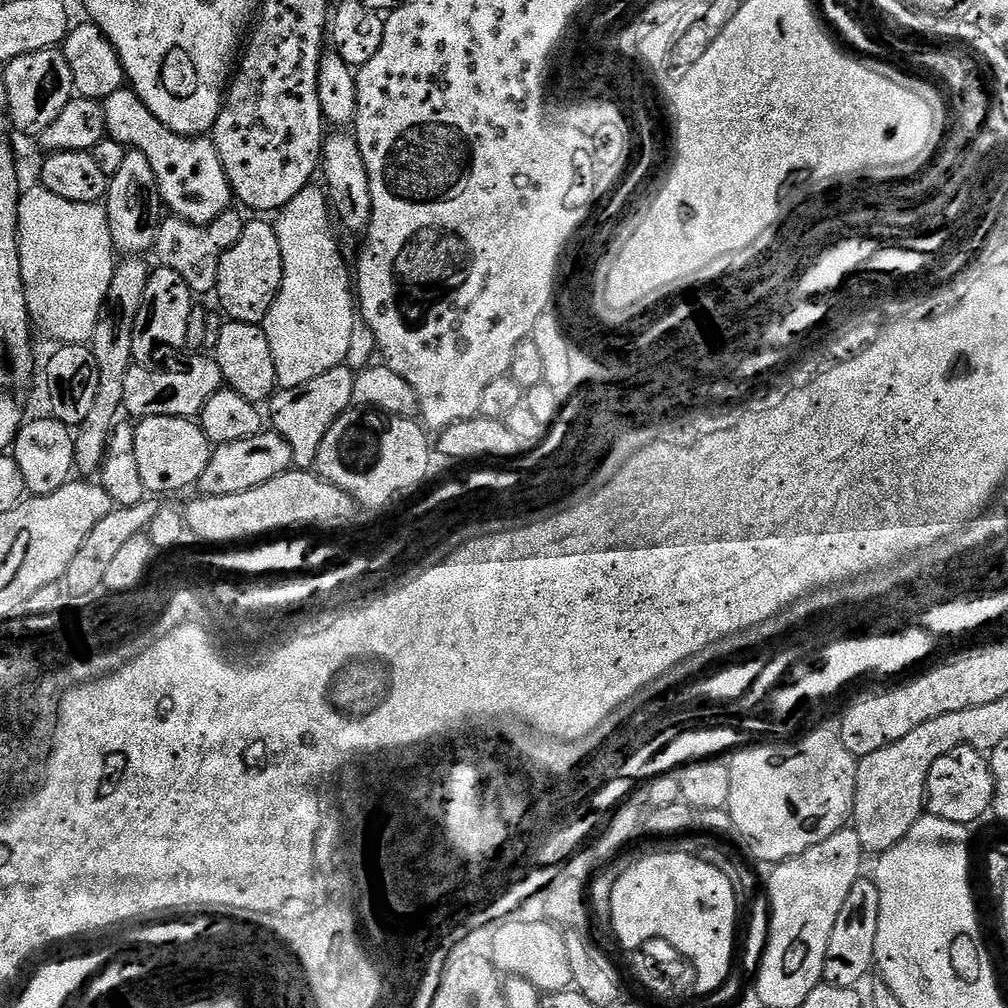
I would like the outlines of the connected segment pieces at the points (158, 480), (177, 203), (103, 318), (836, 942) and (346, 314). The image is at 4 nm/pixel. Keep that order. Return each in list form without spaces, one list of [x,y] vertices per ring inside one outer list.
[[[155,416],[139,421],[135,425],[134,455],[138,458],[138,470],[142,474],[145,493],[180,492],[183,488],[199,485],[202,470],[206,470],[206,462],[210,462],[214,445],[206,438],[195,419],[186,416]]]
[[[128,86],[119,88],[117,92],[110,94],[108,99],[103,101],[103,105],[104,126],[107,135],[129,150],[146,154],[146,158],[154,170],[154,178],[158,182],[163,207],[171,215],[180,216],[191,224],[209,224],[223,212],[229,211],[231,204],[228,203],[233,203],[234,200],[232,187],[226,178],[226,170],[222,170],[218,150],[212,144],[211,139],[204,136],[183,136],[178,134],[158,119],[156,114],[150,111],[148,105],[141,102],[139,96]]]
[[[125,257],[117,263],[110,290],[100,311],[98,326],[94,326],[94,338],[90,341],[90,347],[94,354],[94,362],[98,362],[98,394],[94,398],[94,407],[90,409],[90,414],[86,414],[86,418],[74,432],[76,468],[79,471],[99,473],[108,438],[122,416],[126,370],[130,370],[134,363],[134,322],[142,306],[142,294],[146,294],[146,282],[150,271],[149,264],[145,262],[141,257]]]
[[[862,878],[850,886],[842,910],[838,910],[838,922],[834,922],[834,931],[830,933],[830,946],[826,946],[823,983],[839,988],[856,988],[864,980],[864,975],[873,971],[874,942],[878,942],[878,914],[880,913],[880,895],[875,879]]]
[[[320,186],[303,188],[290,203],[281,208],[274,220],[278,234],[278,246],[282,246],[282,286],[270,306],[263,322],[266,342],[270,342],[270,354],[274,354],[276,383],[280,388],[302,386],[326,370],[334,370],[345,363],[352,339],[358,328],[358,301],[354,295],[354,276],[350,264],[340,253],[340,244],[332,233],[334,220],[330,215],[328,197]]]

